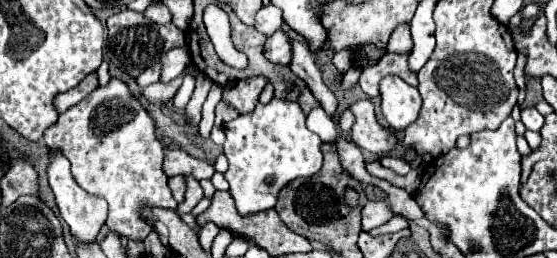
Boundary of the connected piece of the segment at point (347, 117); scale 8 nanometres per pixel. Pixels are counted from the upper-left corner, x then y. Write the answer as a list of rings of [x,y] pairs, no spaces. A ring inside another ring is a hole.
[[[347,109],[338,116],[338,121],[337,121],[338,129],[341,132],[349,133],[351,131],[354,122],[355,122],[354,115],[350,110]]]

